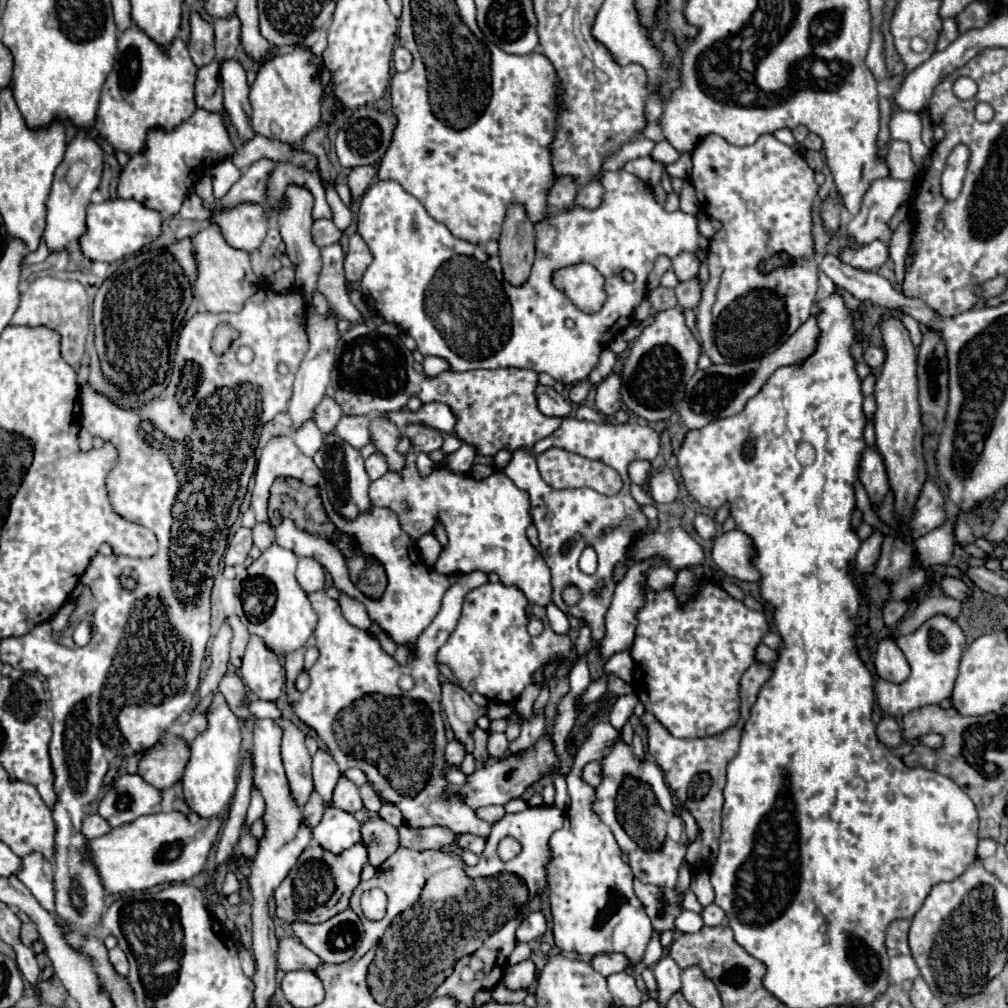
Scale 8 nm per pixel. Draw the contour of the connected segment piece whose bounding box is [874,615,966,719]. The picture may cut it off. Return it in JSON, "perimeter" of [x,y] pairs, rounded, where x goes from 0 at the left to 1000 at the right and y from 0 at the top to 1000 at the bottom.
{"perimeter":[[[929,610],[929,612],[921,614],[907,628],[891,632],[889,640],[895,644],[897,652],[901,654],[903,672],[893,680],[887,680],[881,676],[869,678],[869,682],[867,682],[869,697],[873,699],[873,703],[879,709],[893,713],[899,707],[903,707],[905,703],[925,699],[925,697],[935,697],[937,693],[940,693],[944,689],[946,676],[950,672],[950,658],[954,652],[954,644],[958,640],[958,632],[954,630],[954,624],[950,622],[950,618],[942,616],[937,610]]]}

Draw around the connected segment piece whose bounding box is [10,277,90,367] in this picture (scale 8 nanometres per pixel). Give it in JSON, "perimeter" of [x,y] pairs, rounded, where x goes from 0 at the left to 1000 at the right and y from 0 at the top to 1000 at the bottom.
{"perimeter":[[[38,275],[30,281],[30,285],[20,293],[18,309],[14,311],[10,322],[28,322],[38,324],[44,322],[60,332],[60,350],[67,362],[77,364],[83,352],[83,340],[89,322],[89,303],[85,287],[77,279],[62,279],[54,275]]]}

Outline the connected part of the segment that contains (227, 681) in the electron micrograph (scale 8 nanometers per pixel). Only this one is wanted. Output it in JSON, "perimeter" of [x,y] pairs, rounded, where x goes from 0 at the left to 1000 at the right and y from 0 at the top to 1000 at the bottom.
{"perimeter":[[[224,668],[218,678],[216,678],[216,684],[218,688],[224,691],[226,699],[232,703],[236,699],[242,697],[244,693],[244,684],[242,684],[242,678],[238,676],[238,672],[234,668]]]}

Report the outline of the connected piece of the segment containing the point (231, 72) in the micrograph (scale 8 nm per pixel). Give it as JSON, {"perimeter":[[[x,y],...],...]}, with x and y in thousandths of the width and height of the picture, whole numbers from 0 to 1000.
{"perimeter":[[[222,61],[218,68],[218,82],[222,92],[222,110],[228,116],[230,126],[234,128],[236,136],[240,140],[246,140],[252,136],[252,130],[248,126],[248,100],[246,100],[246,80],[244,70],[236,61]]]}

